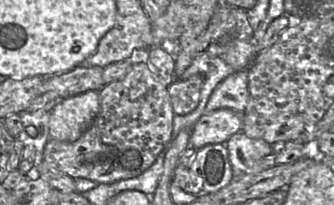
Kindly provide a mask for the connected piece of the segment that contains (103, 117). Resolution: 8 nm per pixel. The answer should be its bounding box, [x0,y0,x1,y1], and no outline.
[42,56,175,183]

